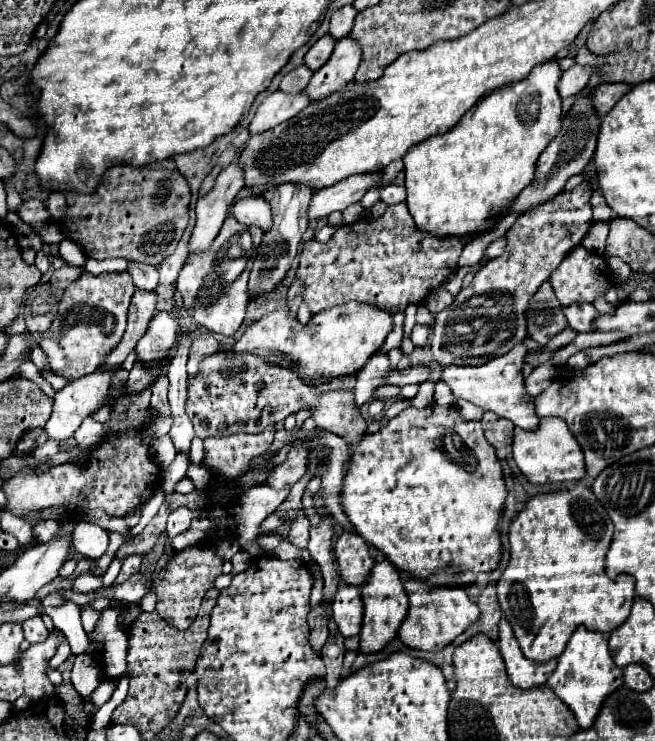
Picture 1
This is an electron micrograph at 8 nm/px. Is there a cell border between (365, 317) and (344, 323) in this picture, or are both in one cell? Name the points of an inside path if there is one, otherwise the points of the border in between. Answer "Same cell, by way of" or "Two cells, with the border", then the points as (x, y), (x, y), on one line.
Same cell, by way of (355, 324)

